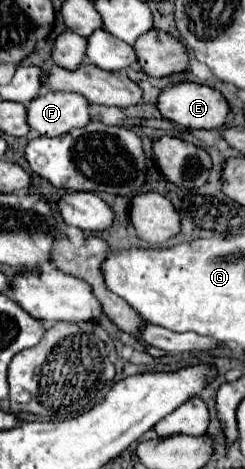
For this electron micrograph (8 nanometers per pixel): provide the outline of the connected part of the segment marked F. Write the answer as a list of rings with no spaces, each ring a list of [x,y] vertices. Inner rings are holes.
[[[46,91],[28,103],[28,125],[42,137],[58,137],[90,121],[88,101],[78,93]]]

